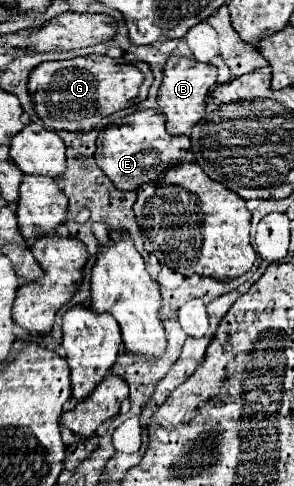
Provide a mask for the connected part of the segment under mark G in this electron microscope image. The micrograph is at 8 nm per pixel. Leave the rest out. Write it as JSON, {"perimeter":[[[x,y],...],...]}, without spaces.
{"perimeter":[[[87,55],[73,57],[65,61],[45,61],[35,67],[29,75],[29,95],[33,99],[35,113],[41,117],[43,125],[51,131],[75,131],[85,133],[101,127],[103,117],[117,113],[125,107],[139,105],[149,87],[153,85],[153,75],[147,65],[143,71],[131,63],[117,63],[107,55]]]}

